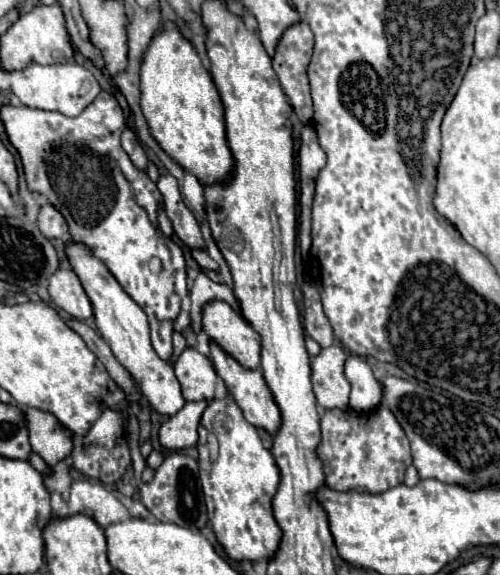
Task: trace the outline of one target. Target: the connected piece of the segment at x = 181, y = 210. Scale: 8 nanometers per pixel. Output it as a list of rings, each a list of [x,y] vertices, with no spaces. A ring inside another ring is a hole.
[[[163,174],[157,182],[157,188],[163,194],[167,216],[171,220],[173,230],[179,236],[179,240],[185,242],[185,246],[189,246],[189,248],[203,248],[203,236],[199,230],[199,222],[195,220],[191,210],[185,206],[183,198],[179,194],[177,180],[171,174]]]

